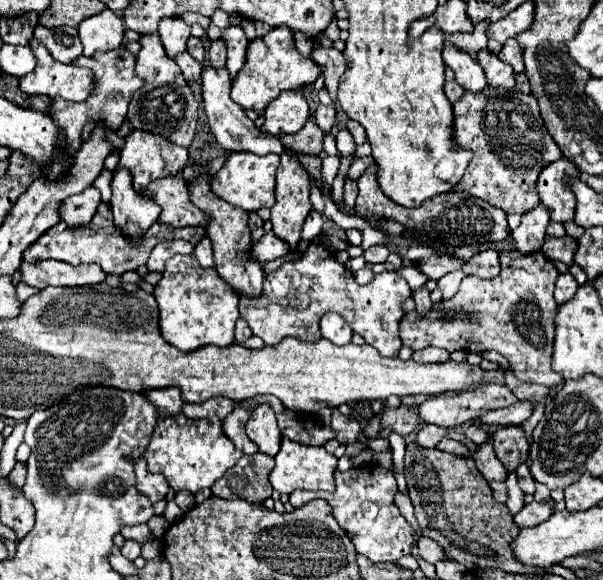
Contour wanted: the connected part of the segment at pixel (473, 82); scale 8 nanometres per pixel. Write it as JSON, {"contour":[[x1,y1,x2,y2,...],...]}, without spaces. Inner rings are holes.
{"contour":[[444,42,444,52,442,52,442,58,444,58,444,64,450,66,456,74,456,82,468,90,468,92,482,92,484,86,488,84,486,82,486,76,484,76,484,70,478,66,476,60,472,60,466,52,462,50,456,50,456,46,452,42]]}

